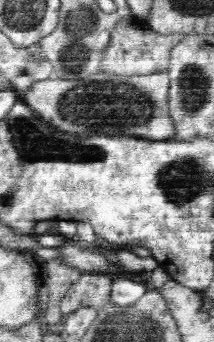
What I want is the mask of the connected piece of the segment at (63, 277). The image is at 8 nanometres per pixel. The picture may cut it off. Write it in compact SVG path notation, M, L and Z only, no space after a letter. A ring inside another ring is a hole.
M54 258L46 262L46 285L49 302L43 316L44 324L58 324L62 320L61 301L72 284L80 278L82 271L63 264L63 260Z

